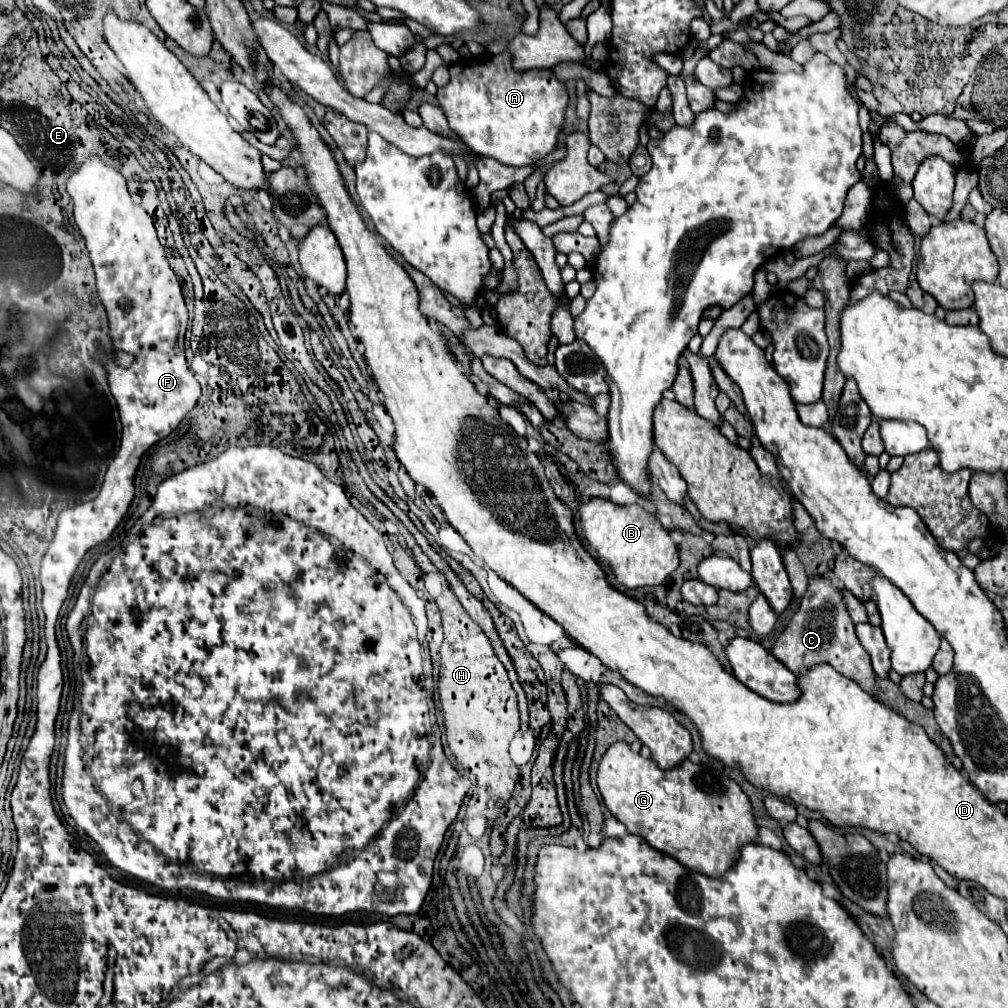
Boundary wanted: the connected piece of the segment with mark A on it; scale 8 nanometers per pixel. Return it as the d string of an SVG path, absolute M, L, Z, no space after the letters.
M491 55L491 59L475 57L469 61L459 61L449 67L451 81L439 87L437 101L447 117L449 129L475 153L493 157L509 167L525 167L547 157L557 147L557 135L565 121L567 89L561 81L553 77L549 69L535 71L515 71L511 67L509 55Z

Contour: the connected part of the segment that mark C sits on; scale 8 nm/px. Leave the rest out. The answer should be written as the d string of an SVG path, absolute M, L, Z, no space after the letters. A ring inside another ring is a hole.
M811 577L809 579L809 587L807 587L807 593L803 595L801 607L793 615L787 629L775 641L773 655L795 675L807 671L807 667L811 667L811 665L829 663L839 673L855 679L871 695L875 695L875 691L877 691L869 655L865 653L865 649L861 647L861 643L855 635L855 625L843 605L841 589L835 587L825 577Z

